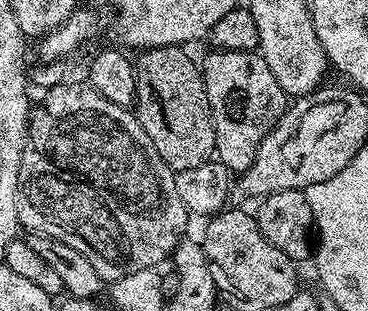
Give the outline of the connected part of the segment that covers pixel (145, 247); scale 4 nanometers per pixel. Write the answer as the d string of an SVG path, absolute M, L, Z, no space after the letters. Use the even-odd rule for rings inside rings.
M86 82L59 83L50 93L44 95L41 103L38 107L36 104L30 114L27 143L24 144L19 171L19 219L26 230L32 229L30 231L32 234L53 237L59 243L75 248L91 263L92 267L95 267L102 282L112 283L119 280L120 277L135 275L135 271L164 266L172 258L177 244L186 236L185 228L189 225L191 214L183 207L183 199L179 199L179 194L175 191L176 178L174 169L162 159L159 151L155 151L151 139L147 139L147 131L143 131L134 112L131 112L126 106L111 103Z

